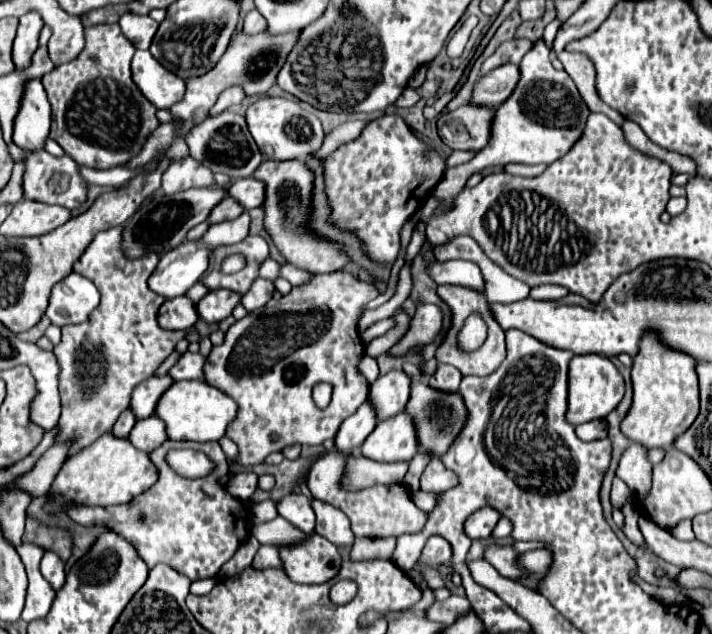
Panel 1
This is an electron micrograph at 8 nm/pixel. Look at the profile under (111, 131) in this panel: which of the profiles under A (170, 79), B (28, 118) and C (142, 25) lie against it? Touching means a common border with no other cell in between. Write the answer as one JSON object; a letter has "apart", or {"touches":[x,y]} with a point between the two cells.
{"A":{"touches":[137,85]},"B":{"touches":[49,104]},"C":{"touches":[126,36]}}

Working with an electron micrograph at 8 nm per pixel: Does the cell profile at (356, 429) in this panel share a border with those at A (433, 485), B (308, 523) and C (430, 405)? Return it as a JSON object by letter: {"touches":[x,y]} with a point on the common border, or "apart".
{"A":"apart","B":"apart","C":"apart"}

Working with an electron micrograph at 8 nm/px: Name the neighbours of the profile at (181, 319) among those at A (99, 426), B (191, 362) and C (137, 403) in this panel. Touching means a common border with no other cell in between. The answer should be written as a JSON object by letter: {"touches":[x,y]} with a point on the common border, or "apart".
{"A":{"touches":[166,328]},"B":"apart","C":"apart"}

